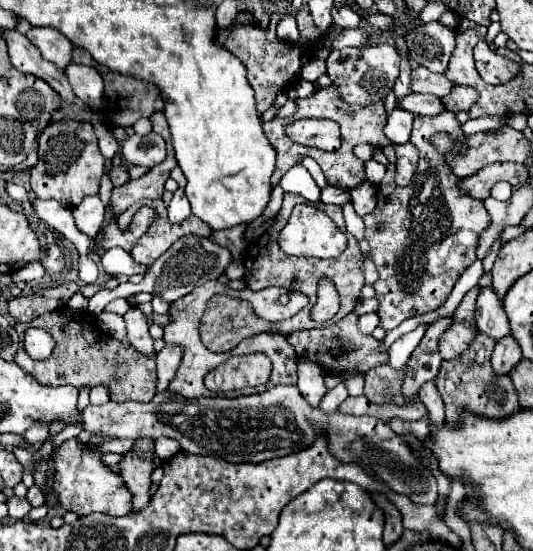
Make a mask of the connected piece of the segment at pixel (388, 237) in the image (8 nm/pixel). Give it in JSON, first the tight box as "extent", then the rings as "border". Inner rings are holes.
{"extent":[363,111,491,331],"border":[[[451,111],[433,117],[415,117],[411,143],[419,149],[419,165],[407,187],[395,185],[395,151],[383,147],[383,153],[389,159],[387,173],[377,185],[375,211],[363,217],[365,239],[379,271],[379,279],[373,287],[379,301],[379,327],[385,331],[399,327],[407,317],[423,315],[445,303],[461,273],[475,261],[475,243],[479,243],[483,227],[491,223],[483,201],[471,199],[457,189],[459,177],[449,171],[443,155],[431,145],[431,137],[441,131],[461,143],[465,139],[461,123]],[[379,223],[383,223],[381,231],[375,229]]]}

